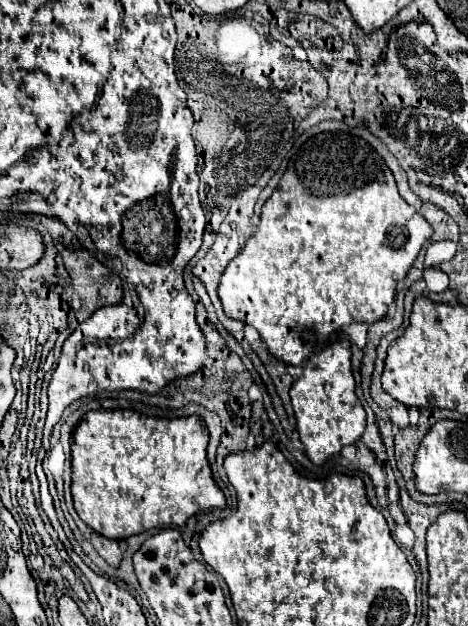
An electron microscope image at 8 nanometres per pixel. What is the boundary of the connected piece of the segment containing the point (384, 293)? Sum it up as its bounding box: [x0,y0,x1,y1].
[218,131,432,365]

